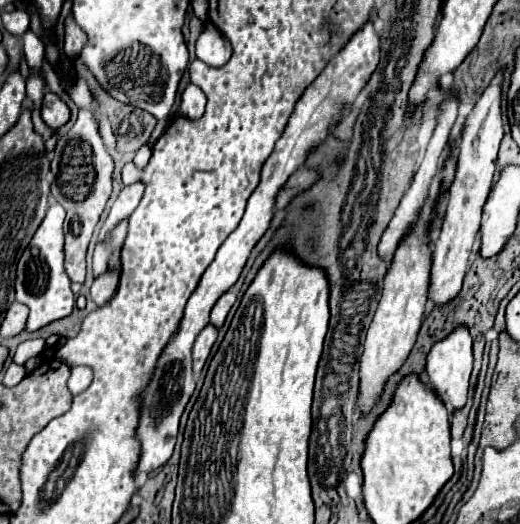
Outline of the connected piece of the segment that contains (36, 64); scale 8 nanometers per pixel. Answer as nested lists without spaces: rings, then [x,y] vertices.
[[[31,29],[23,35],[25,59],[27,59],[29,69],[31,69],[33,73],[43,73],[43,69],[41,69],[41,61],[43,61],[43,57],[41,57],[41,45],[45,45],[45,43],[43,43]]]

